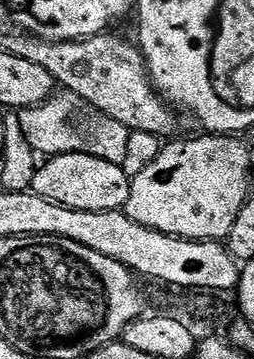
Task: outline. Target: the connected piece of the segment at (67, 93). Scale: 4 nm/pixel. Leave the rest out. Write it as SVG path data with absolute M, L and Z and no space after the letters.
M59 88L46 103L38 107L21 108L17 116L28 145L32 146L35 154L39 156L54 158L80 152L100 157L112 164L124 165L127 162L131 131L120 124L120 121L96 110L71 90Z

